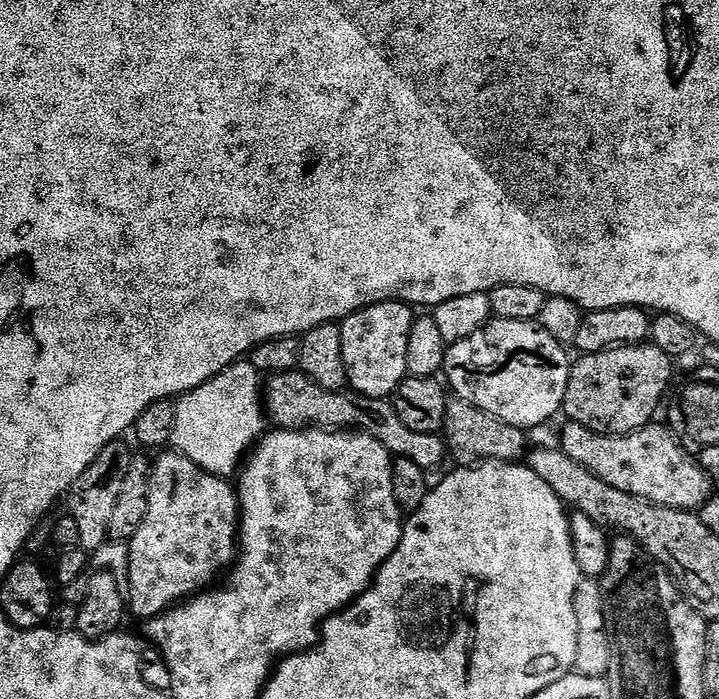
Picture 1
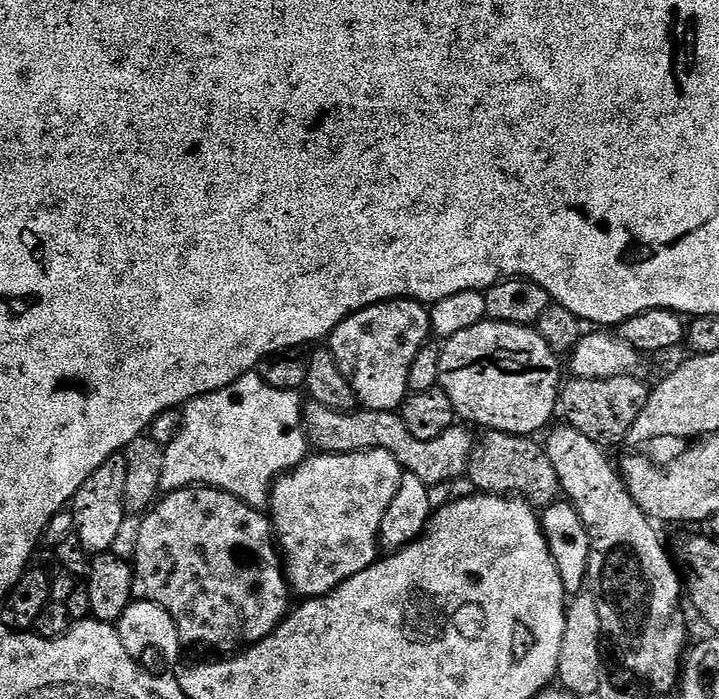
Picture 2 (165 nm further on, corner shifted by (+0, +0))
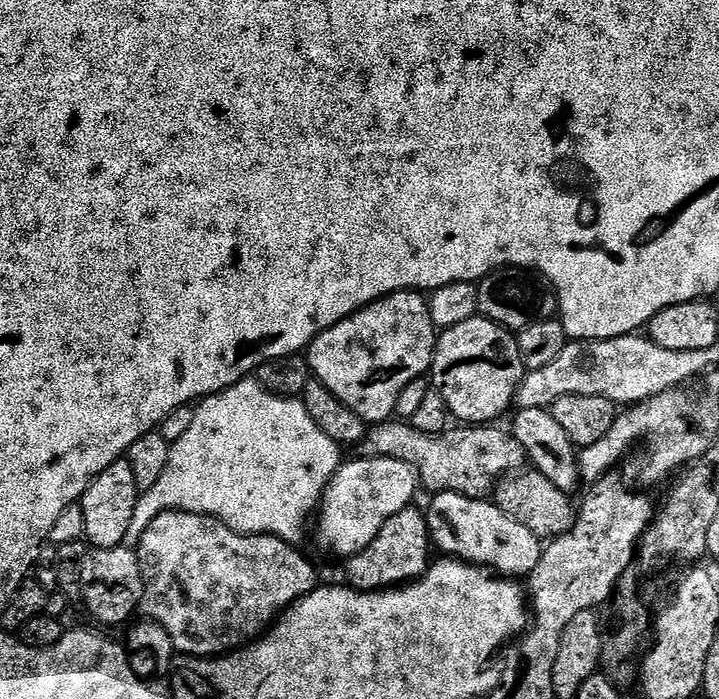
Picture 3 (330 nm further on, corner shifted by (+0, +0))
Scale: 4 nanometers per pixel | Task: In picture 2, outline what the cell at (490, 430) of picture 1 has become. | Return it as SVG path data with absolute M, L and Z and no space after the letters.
M488 432L485 440L475 445L472 449L472 456L468 459L468 470L466 480L473 484L475 491L489 496L500 496L503 498L519 494L528 504L543 510L549 504L557 503L561 495L558 474L554 474L554 466L550 466L550 458L543 447L535 443L535 439L527 436L511 436L505 432Z

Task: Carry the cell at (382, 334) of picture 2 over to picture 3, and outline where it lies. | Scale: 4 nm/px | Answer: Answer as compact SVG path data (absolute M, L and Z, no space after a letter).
M396 292L315 336L306 349L308 370L338 402L354 410L365 425L382 424L393 419L398 394L410 382L429 375L437 339L428 300L418 292Z

